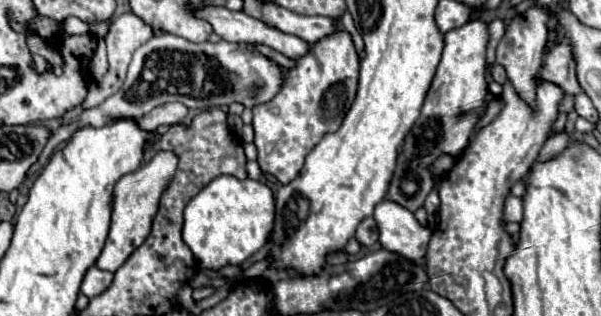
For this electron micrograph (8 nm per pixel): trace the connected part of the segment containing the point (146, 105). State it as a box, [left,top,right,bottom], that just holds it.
[27,34,283,178]

